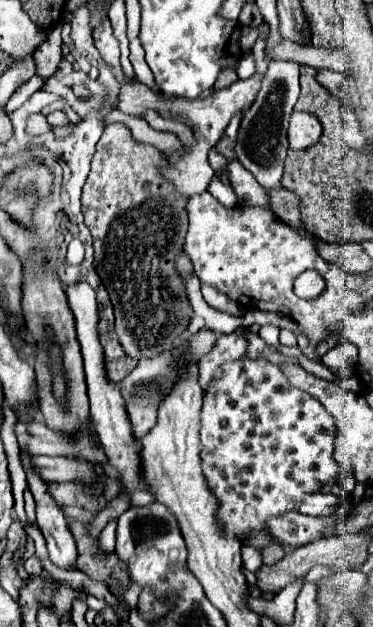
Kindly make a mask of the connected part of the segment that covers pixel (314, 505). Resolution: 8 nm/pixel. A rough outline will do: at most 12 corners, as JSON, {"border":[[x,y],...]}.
{"border":[[308,495],[298,511],[316,517],[334,515],[336,495]]}

